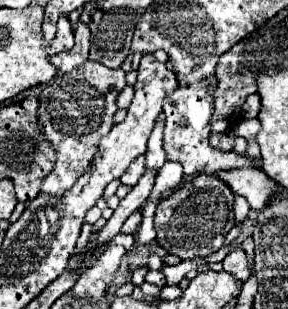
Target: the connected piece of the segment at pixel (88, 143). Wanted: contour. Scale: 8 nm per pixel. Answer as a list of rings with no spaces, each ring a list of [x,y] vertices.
[[[87,60],[81,68],[67,74],[57,74],[55,82],[43,86],[39,94],[37,126],[57,152],[57,160],[53,172],[49,172],[45,182],[41,182],[39,194],[49,194],[61,200],[61,194],[65,194],[65,190],[69,190],[83,176],[97,154],[101,138],[115,126],[113,116],[117,112],[117,96],[125,84],[125,72],[121,68],[109,70],[103,64]]]

